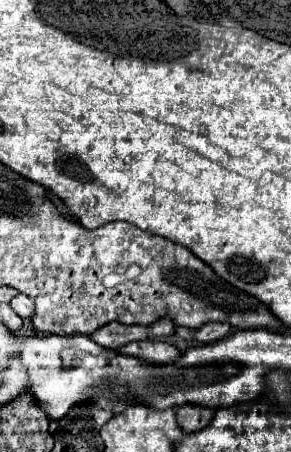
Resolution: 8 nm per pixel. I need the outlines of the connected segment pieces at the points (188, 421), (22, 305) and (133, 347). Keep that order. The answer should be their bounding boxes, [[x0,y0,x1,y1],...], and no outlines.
[[176,406,214,434],[10,294,34,320],[120,340,178,362]]

